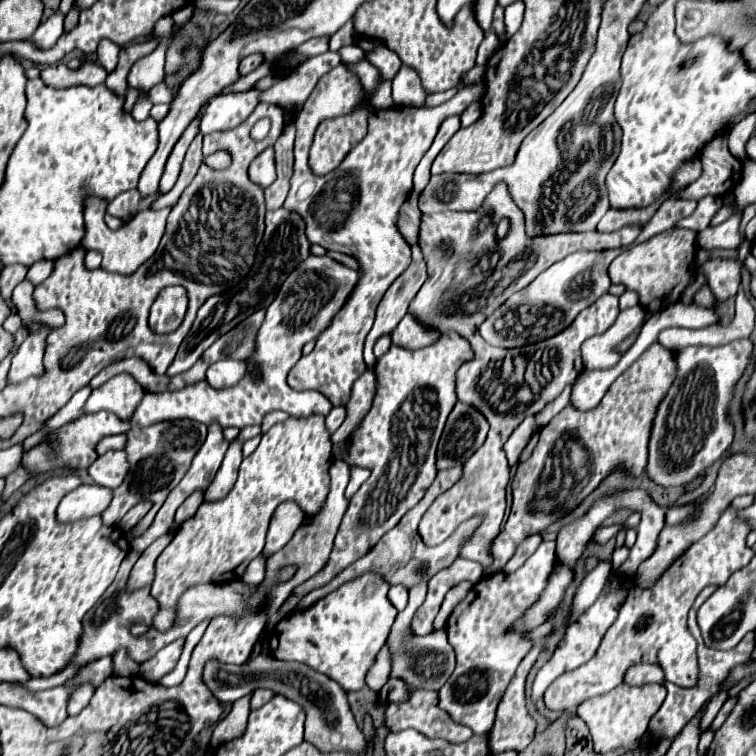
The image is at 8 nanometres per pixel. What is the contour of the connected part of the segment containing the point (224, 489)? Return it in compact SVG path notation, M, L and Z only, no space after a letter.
M250 426L250 428L242 428L238 434L238 440L230 443L226 458L216 474L216 478L212 480L212 484L206 488L204 492L204 501L214 502L223 499L232 489L238 476L238 469L243 461L242 446L248 438L260 434L260 426Z

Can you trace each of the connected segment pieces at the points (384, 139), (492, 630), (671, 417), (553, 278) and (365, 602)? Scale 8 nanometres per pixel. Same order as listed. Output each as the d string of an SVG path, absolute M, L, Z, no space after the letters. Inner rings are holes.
M344 64L320 78L314 92L296 116L296 144L290 192L284 208L298 212L306 222L310 244L320 244L326 250L350 254L360 264L358 288L346 300L342 312L316 338L310 354L302 356L288 374L288 384L294 390L318 390L334 406L346 406L352 394L352 384L366 370L362 360L362 344L370 324L374 324L374 308L382 300L386 288L410 266L410 244L398 232L398 212L412 190L412 176L422 156L432 146L440 124L454 114L462 114L472 102L482 100L486 84L470 84L458 88L458 94L436 108L396 106L390 110L372 110L368 134L358 142L346 160L326 176L318 176L308 168L308 154L318 125L329 115L346 115L358 104L367 101L360 80L348 72Z
M542 542L516 572L496 572L482 578L448 618L448 642L456 652L456 670L438 690L438 708L446 710L458 724L472 728L474 734L490 732L496 706L520 660L532 648L532 642L524 638L524 632L514 632L510 626L538 600L544 590L552 562L556 560L554 548L554 542Z
M748 338L734 340L726 346L706 348L690 346L676 352L678 376L670 392L662 400L648 446L648 476L660 486L682 486L698 478L708 466L712 466L732 442L732 426L726 418L726 410L732 398L732 388L740 374L744 372L752 352L752 342ZM702 386L708 386L714 396L712 418L714 426L702 444Z
M622 248L604 252L574 252L552 264L526 288L512 294L494 314L490 314L480 326L480 336L498 348L518 348L552 338L554 334L562 332L578 316L578 312L608 292L608 266L620 252Z
M364 574L318 600L304 612L286 616L270 636L270 654L278 660L302 662L336 680L346 692L362 690L366 674L386 642L398 610L388 600L388 584L382 576Z

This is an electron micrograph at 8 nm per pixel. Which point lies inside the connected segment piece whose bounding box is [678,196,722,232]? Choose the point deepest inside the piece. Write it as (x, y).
(709, 205)

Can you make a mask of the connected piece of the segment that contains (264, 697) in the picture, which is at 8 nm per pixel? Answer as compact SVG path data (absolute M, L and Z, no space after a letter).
M260 688L260 690L256 690L254 694L252 694L252 702L250 702L250 708L252 710L256 710L256 708L260 708L260 706L264 706L270 698L274 696L274 692L270 692L270 690L264 690L264 688Z

